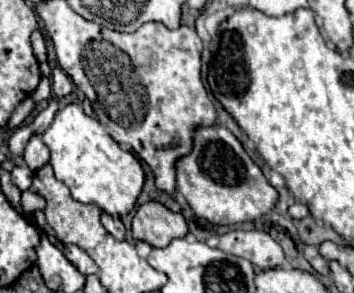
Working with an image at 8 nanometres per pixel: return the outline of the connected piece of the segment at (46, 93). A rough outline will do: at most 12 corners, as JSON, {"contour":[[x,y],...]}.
{"contour":[[42,77],[30,97],[40,103],[51,96],[51,83]]}

